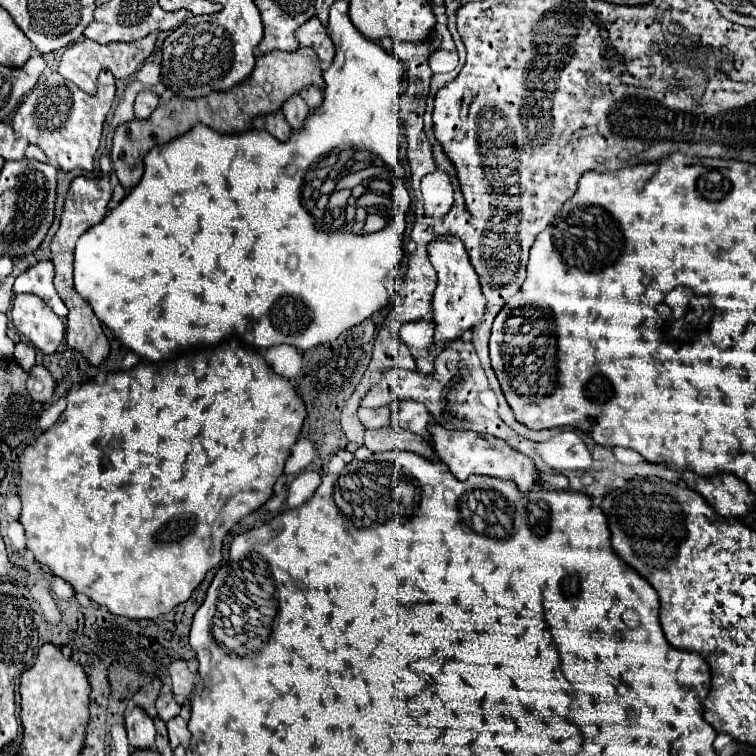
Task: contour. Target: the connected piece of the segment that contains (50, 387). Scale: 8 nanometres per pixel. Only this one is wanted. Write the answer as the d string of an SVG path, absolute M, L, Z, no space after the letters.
M33 366L29 370L29 380L27 380L27 390L31 394L33 400L37 402L49 402L55 390L55 380L49 374L49 370L45 366Z

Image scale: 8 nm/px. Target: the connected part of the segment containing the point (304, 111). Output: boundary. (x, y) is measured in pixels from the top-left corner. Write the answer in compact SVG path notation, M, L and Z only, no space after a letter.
M299 94L287 98L287 102L283 104L281 110L283 110L289 126L295 128L295 130L303 126L305 118L307 118L307 114L309 114L309 106L305 106L305 100L303 100Z

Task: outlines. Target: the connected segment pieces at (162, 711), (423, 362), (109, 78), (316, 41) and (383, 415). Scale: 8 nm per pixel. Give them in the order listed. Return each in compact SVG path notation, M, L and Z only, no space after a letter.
M163 684L161 686L161 692L159 692L159 698L157 698L157 712L159 712L159 718L163 722L169 722L171 718L175 718L179 714L181 706L179 702L175 700L173 692L171 692L171 686L169 684Z
M429 318L405 322L401 326L401 338L409 346L417 370L423 374L433 372L433 360L437 356L437 346L433 346L433 328L433 320Z
M101 70L97 92L85 94L73 82L65 80L61 74L47 74L19 104L11 120L17 136L27 138L31 144L39 146L49 162L61 170L93 170L93 158L99 148L101 130L107 112L111 110L115 98L115 78L109 70Z
M313 16L309 22L305 22L303 26L299 26L295 30L295 38L301 46L309 46L317 52L319 60L323 62L323 66L331 64L333 56L335 56L335 46L331 42L331 38L327 36L325 26L319 22L317 16Z
M381 406L381 408L359 408L359 418L365 428L383 428L391 426L391 408Z

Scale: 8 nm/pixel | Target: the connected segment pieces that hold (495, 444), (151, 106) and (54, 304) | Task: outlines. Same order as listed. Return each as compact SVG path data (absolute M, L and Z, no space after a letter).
M429 424L429 434L433 442L433 450L441 462L449 466L453 476L457 480L467 480L473 474L483 474L483 476L495 476L495 478L509 478L515 480L517 488L523 492L533 490L535 486L535 474L537 468L535 464L521 452L509 448L507 442L495 438L495 436L483 436L477 432L461 432L461 430L447 430L439 424Z
M143 90L137 94L135 98L135 118L139 120L145 120L151 116L151 112L159 106L159 96L149 92L149 90Z
M41 260L41 262L33 264L29 270L25 270L23 274L19 274L15 278L13 290L15 290L15 294L29 292L29 294L39 296L45 304L51 306L51 310L59 318L65 318L69 314L53 286L53 262L51 260Z

